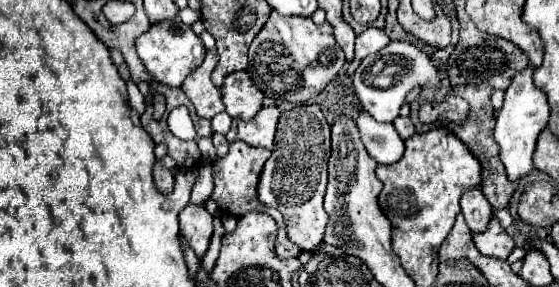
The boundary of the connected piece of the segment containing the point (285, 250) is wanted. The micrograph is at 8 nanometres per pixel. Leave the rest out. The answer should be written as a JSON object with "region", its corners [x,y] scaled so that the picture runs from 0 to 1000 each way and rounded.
{"region":[[[490,732],[483,753],[487,753],[487,760],[494,767],[494,780],[497,780],[497,829],[494,829],[494,871],[490,871],[494,892],[504,899],[504,906],[512,906],[512,899],[526,899],[526,892],[533,899],[533,892],[537,892],[537,864],[526,857],[526,850],[515,836],[504,746],[501,746],[497,732]]]}

